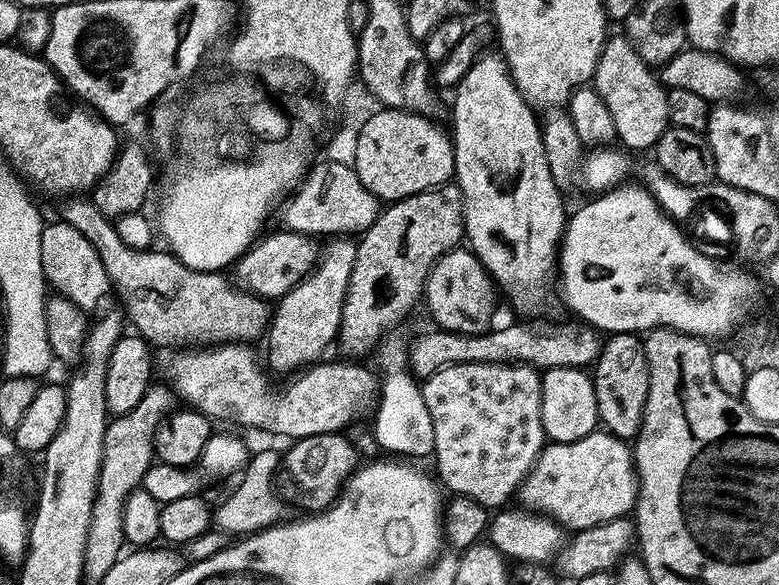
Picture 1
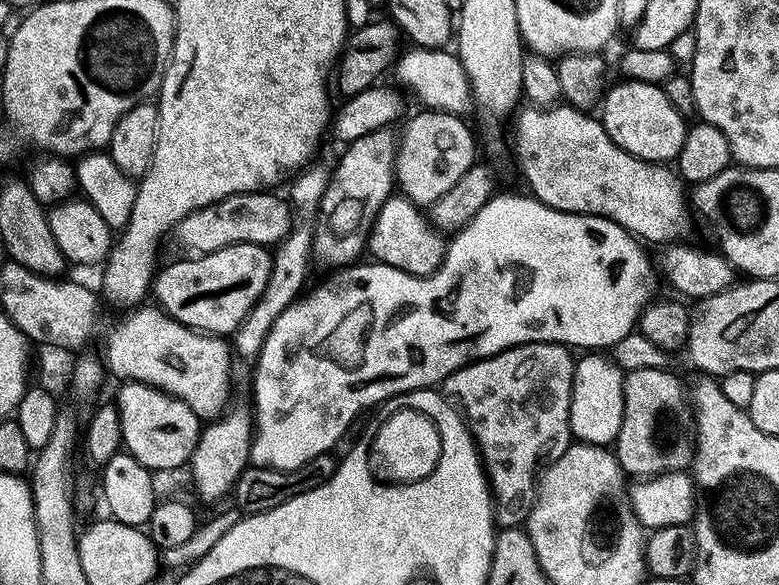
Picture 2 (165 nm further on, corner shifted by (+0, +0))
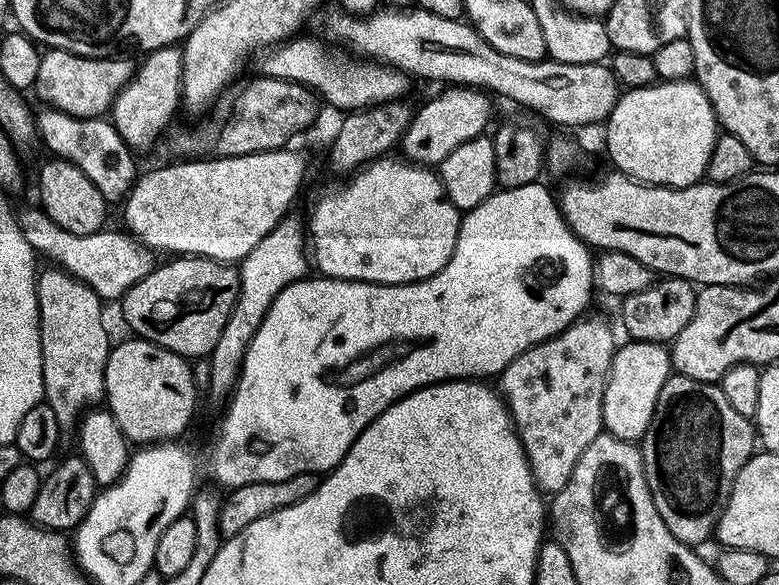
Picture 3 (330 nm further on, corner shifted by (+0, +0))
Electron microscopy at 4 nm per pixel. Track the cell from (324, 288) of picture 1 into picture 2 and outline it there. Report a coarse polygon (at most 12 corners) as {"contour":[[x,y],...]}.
{"contour":[[397,133],[351,141],[316,213],[317,265],[348,266],[393,195]]}

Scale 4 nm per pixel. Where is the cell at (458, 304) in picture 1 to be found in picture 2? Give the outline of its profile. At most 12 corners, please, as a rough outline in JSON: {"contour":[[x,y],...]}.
{"contour":[[403,195],[372,223],[373,261],[428,276],[446,240]]}

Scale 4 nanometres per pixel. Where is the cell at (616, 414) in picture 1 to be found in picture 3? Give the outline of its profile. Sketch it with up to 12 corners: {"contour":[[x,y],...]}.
{"contour":[[669,375],[638,447],[678,542],[713,535],[753,421]]}

